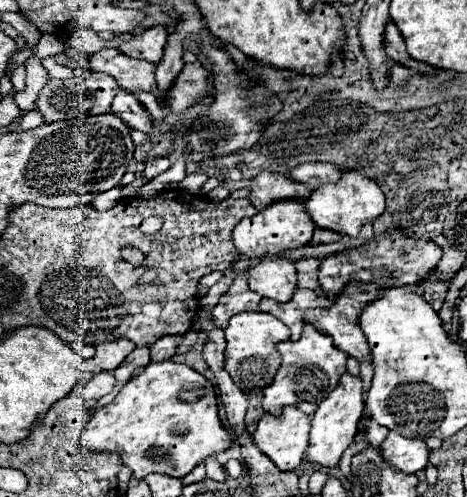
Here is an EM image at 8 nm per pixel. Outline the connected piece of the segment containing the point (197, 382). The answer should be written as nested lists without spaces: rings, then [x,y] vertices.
[[[173,360],[145,366],[139,376],[121,388],[113,402],[95,410],[79,438],[79,450],[117,452],[137,480],[151,472],[183,478],[205,458],[225,452],[231,444],[229,432],[221,426],[209,380],[187,364]]]

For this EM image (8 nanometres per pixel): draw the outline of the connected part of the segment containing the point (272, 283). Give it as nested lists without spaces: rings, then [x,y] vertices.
[[[263,256],[259,264],[249,270],[249,288],[263,298],[289,302],[297,290],[295,264],[275,256]]]

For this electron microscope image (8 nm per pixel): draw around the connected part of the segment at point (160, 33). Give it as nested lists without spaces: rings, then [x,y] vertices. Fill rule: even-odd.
[[[153,26],[145,30],[141,36],[133,36],[131,40],[121,42],[119,50],[123,50],[123,54],[127,54],[129,58],[139,58],[157,64],[163,58],[165,42],[167,42],[167,28]]]

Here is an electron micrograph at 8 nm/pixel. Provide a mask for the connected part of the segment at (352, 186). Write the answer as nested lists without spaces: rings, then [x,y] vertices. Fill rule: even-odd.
[[[345,170],[337,184],[327,184],[317,188],[305,200],[305,208],[319,228],[333,230],[345,236],[357,236],[365,224],[371,224],[385,212],[385,196],[381,188],[375,184],[375,180],[365,178],[357,170]]]

